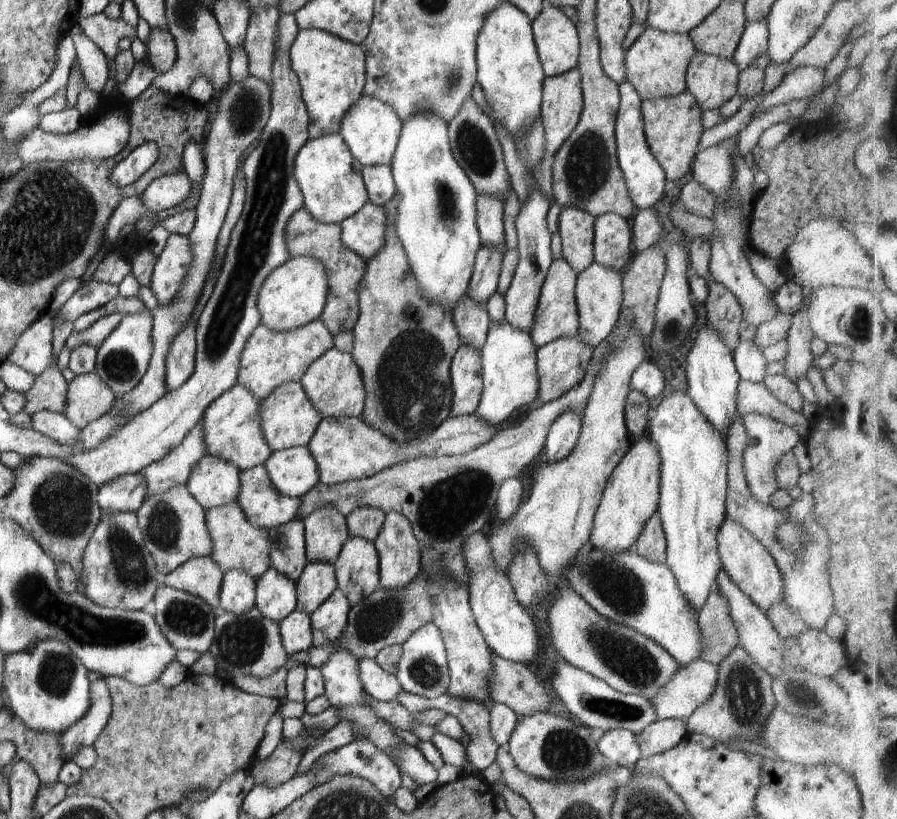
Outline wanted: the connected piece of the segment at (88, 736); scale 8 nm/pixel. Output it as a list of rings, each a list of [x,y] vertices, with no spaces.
[[[99,677],[90,683],[89,695],[91,703],[87,714],[61,734],[65,762],[71,760],[71,756],[80,747],[92,747],[96,737],[109,721],[112,712],[112,699],[105,677]]]

